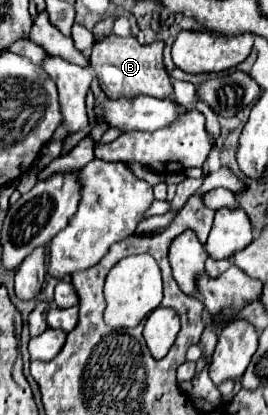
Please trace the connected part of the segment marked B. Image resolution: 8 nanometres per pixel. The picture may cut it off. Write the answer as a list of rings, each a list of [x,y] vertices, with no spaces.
[[[107,34],[99,40],[95,40],[89,56],[89,64],[95,70],[95,76],[99,80],[101,90],[107,98],[123,98],[123,96],[153,96],[153,98],[169,98],[171,78],[163,66],[163,42],[153,44],[139,44],[133,36],[115,36]]]

